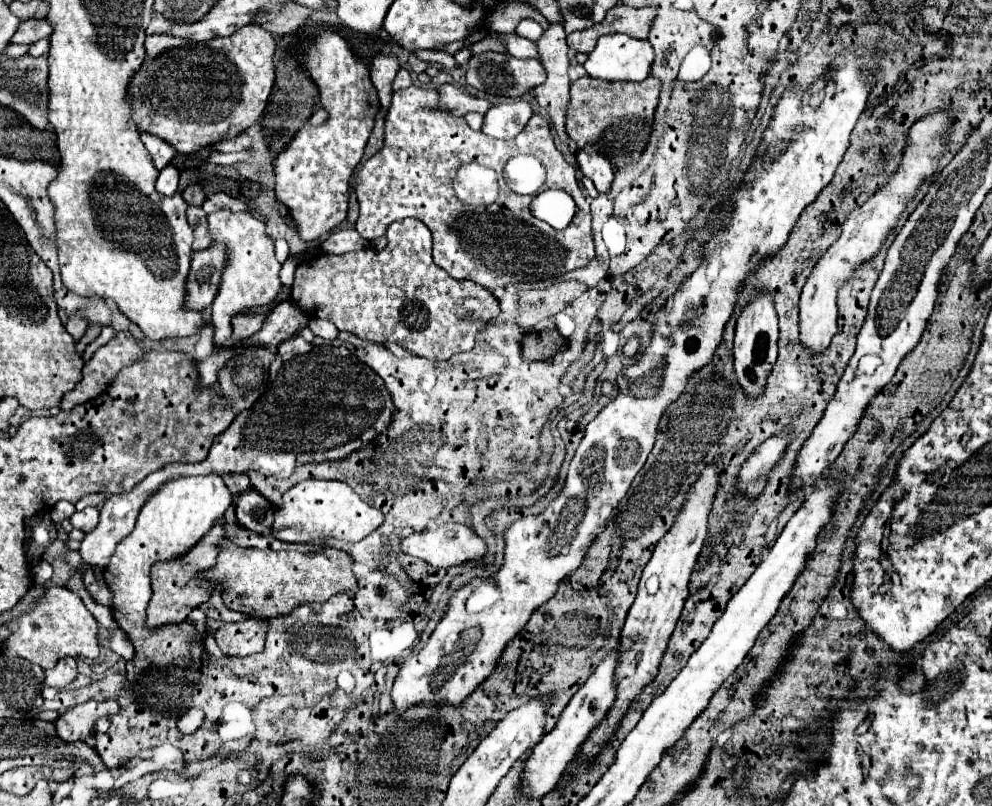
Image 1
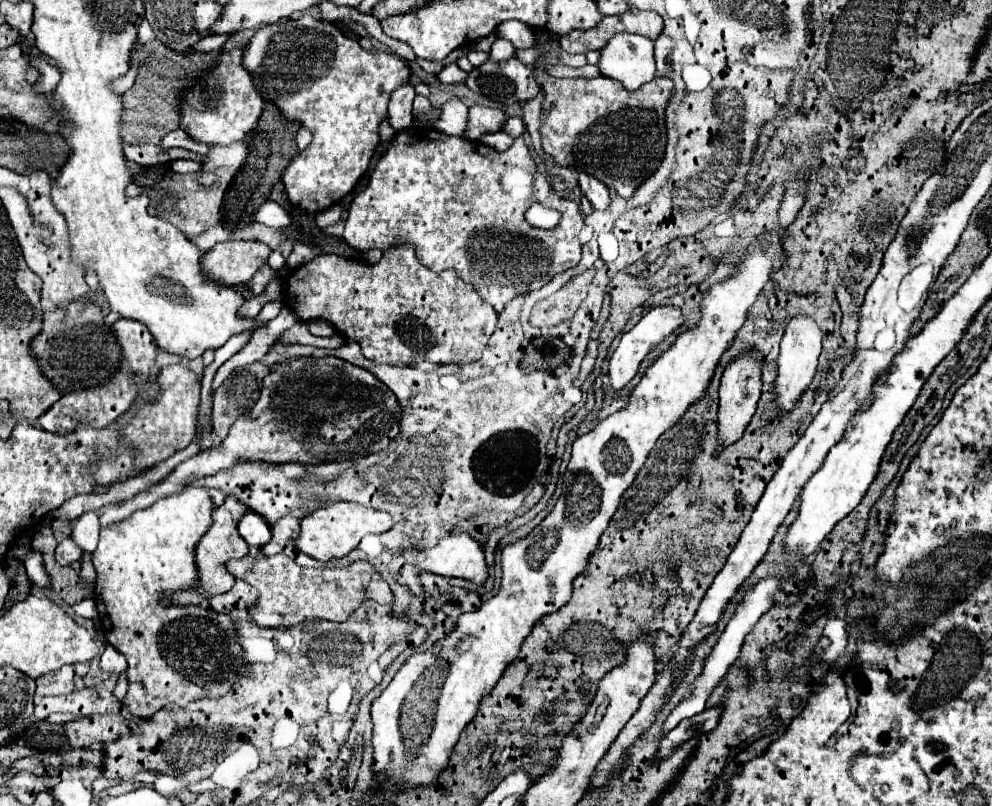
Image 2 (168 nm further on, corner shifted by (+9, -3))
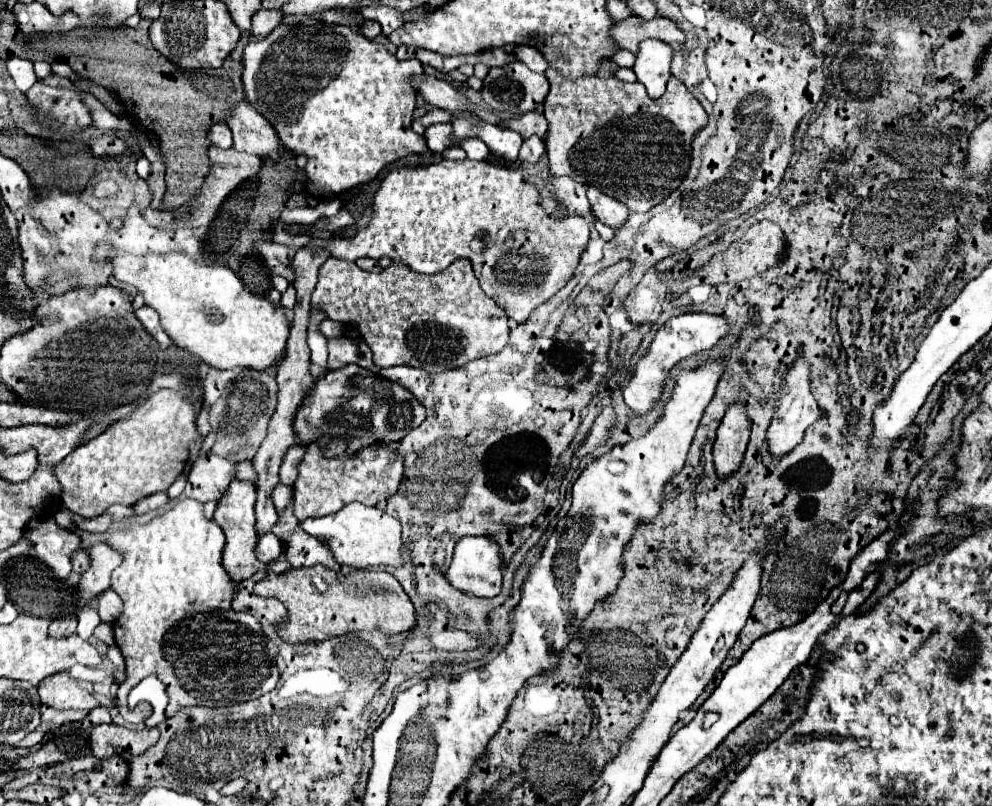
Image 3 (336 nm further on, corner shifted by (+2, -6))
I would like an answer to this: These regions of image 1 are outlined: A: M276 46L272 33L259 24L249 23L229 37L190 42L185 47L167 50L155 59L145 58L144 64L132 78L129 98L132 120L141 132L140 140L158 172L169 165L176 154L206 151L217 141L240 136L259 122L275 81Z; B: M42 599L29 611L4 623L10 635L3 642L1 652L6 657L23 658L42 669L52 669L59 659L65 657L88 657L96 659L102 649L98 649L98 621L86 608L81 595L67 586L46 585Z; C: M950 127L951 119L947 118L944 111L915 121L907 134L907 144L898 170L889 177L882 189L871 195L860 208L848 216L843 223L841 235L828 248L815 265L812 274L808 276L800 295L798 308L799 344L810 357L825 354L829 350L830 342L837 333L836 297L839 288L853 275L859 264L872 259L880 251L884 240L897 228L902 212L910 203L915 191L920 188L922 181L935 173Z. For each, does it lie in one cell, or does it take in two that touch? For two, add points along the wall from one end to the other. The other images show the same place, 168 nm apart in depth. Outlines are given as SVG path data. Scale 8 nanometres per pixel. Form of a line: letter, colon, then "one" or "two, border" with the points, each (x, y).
A: two, border (141, 132), (152, 132), (165, 139), (173, 146), (177, 153)
B: one
C: one

